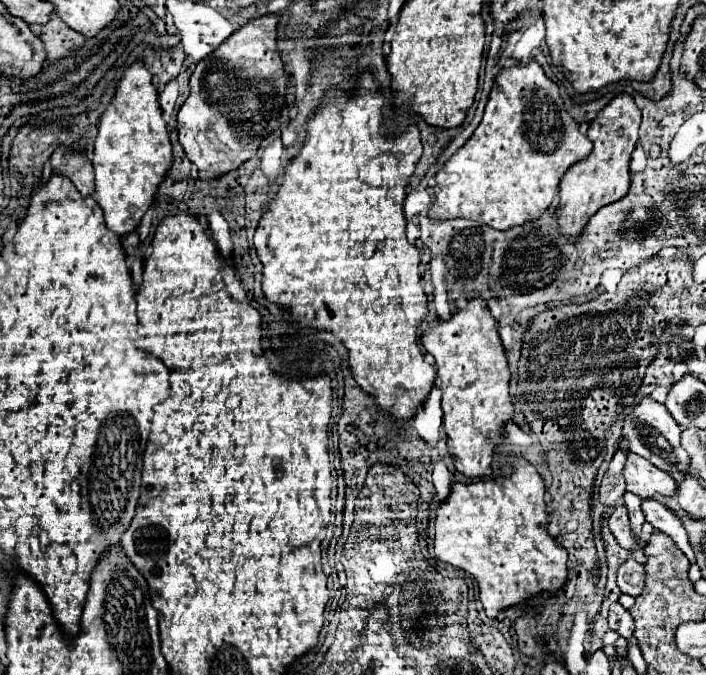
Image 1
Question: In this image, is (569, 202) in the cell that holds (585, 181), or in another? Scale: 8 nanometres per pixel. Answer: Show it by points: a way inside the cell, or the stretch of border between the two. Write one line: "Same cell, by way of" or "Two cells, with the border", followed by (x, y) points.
Same cell, by way of (576, 192)

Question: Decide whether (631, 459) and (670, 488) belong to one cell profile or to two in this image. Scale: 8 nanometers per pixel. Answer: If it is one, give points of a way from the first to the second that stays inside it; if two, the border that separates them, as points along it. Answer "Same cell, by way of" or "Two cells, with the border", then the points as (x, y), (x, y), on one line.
Same cell, by way of (641, 465), (656, 485)

